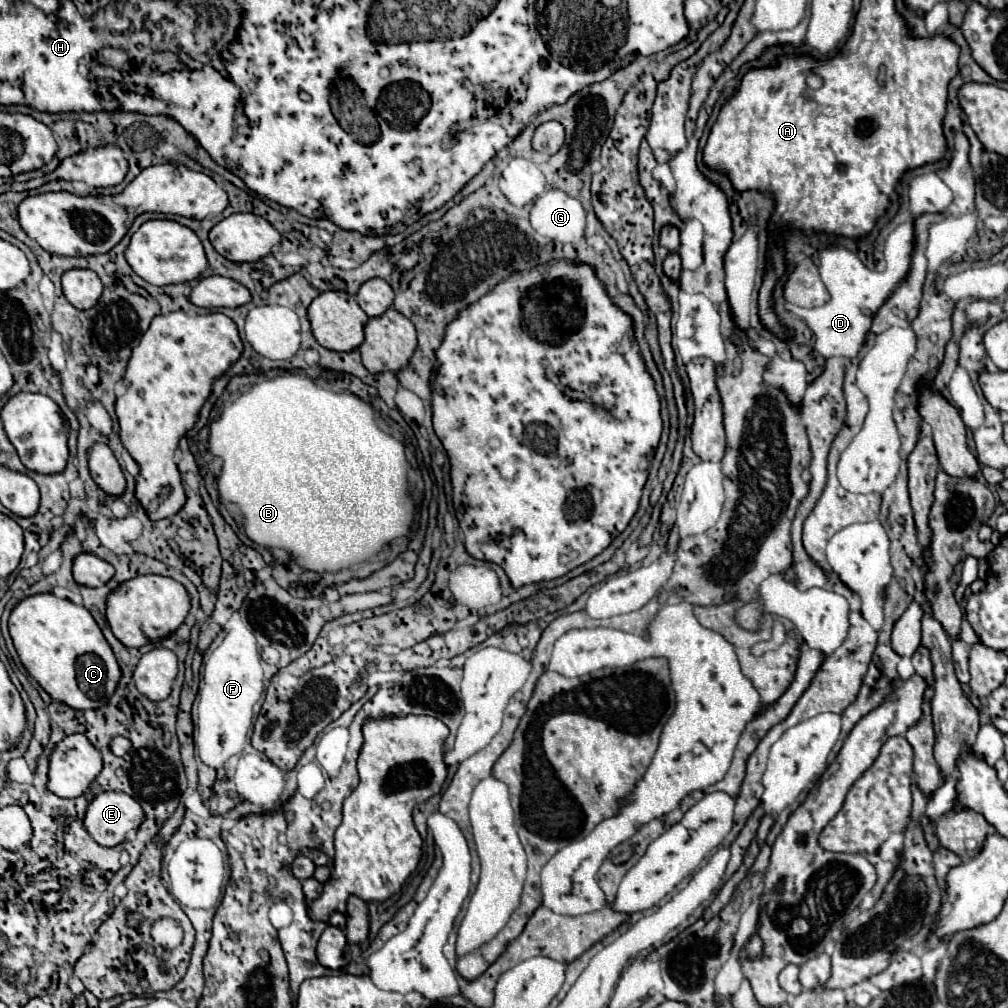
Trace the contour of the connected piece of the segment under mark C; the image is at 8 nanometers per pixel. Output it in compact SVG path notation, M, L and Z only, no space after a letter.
M34 594L24 600L20 600L10 618L8 618L10 636L14 640L14 648L28 670L28 674L58 702L64 702L72 708L86 710L86 708L98 708L102 706L112 694L120 680L120 668L114 658L114 652L110 644L106 642L102 630L98 628L96 620L90 616L90 612L84 606L78 606L70 600L56 598L54 594Z

